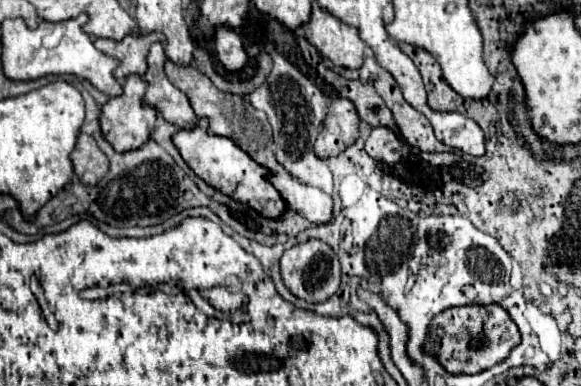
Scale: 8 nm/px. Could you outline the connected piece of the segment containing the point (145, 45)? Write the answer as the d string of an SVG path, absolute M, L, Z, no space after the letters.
M150 33L150 35L128 35L124 41L112 41L112 39L94 39L94 47L98 51L104 51L104 55L112 55L120 61L114 75L118 81L122 81L128 75L144 75L146 73L146 55L152 43L162 41L162 33Z

